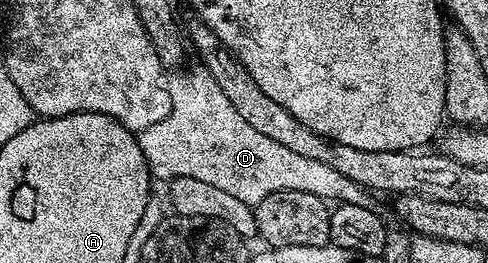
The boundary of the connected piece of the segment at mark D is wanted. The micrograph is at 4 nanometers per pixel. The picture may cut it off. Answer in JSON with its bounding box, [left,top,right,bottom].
[137,67,376,207]

